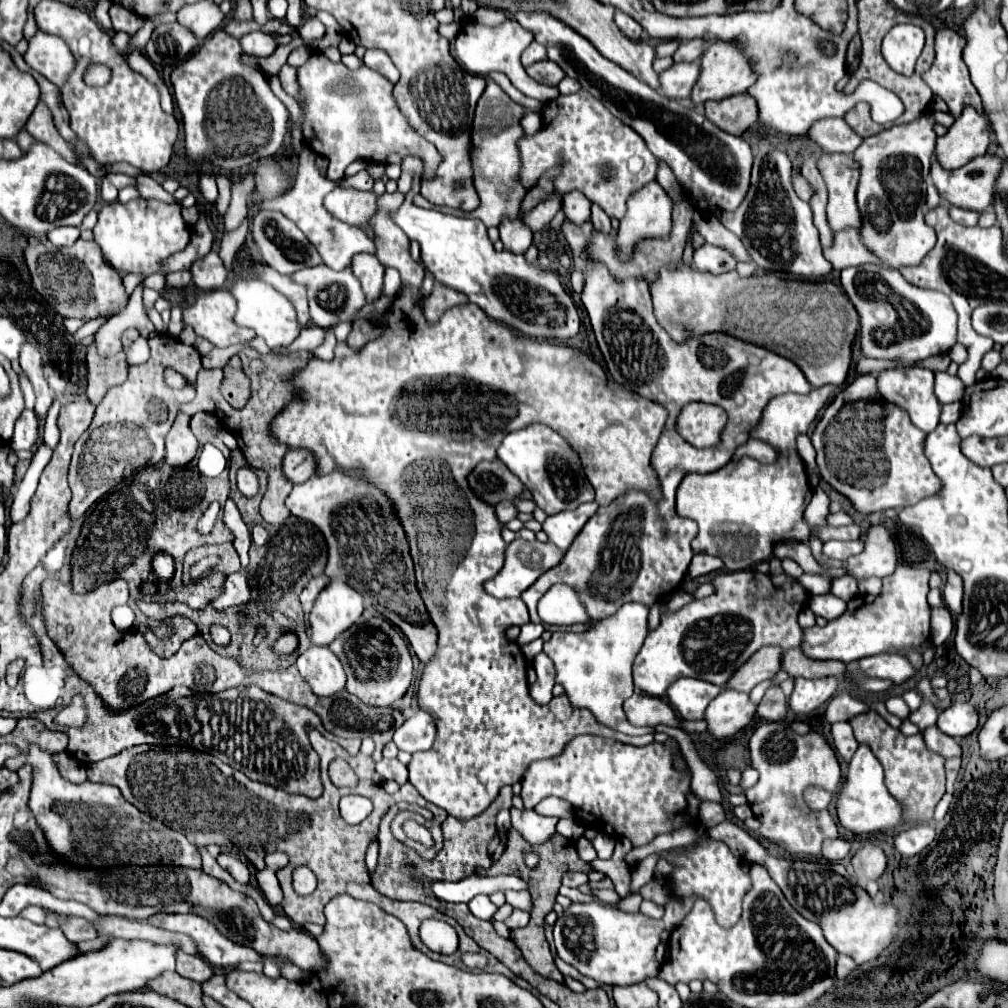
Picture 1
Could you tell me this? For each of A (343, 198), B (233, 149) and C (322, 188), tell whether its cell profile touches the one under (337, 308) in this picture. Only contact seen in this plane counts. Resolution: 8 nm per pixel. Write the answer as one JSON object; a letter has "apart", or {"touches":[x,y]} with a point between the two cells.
{"A":"apart","B":"apart","C":{"touches":[334,268]}}

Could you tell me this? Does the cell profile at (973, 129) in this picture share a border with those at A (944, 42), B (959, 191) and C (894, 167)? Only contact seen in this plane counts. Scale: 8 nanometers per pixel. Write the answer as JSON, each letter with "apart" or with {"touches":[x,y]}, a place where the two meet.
{"A":{"touches":[968,106]},"B":{"touches":[960,166]},"C":{"touches":[935,147]}}

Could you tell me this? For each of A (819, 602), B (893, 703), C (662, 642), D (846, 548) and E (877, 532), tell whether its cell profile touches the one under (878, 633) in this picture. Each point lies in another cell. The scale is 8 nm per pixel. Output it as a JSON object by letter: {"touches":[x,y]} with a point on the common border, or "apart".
{"A":{"touches":[840,614]},"B":"apart","C":{"touches":[801,637]},"D":"apart","E":{"touches":[893,571]}}

